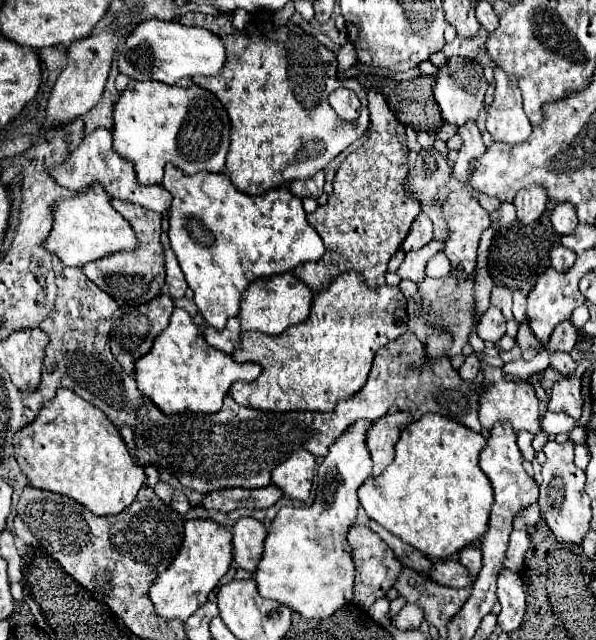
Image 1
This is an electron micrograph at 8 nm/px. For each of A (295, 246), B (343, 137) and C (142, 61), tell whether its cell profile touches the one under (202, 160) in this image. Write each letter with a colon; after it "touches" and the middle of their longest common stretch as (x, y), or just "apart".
A: touches (184, 173)
B: touches (227, 115)
C: touches (153, 80)

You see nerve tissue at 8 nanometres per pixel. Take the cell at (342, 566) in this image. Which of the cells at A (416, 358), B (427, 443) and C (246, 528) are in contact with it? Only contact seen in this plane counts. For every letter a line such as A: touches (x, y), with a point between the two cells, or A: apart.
A: touches (343, 432)
B: touches (357, 490)
C: touches (262, 550)

